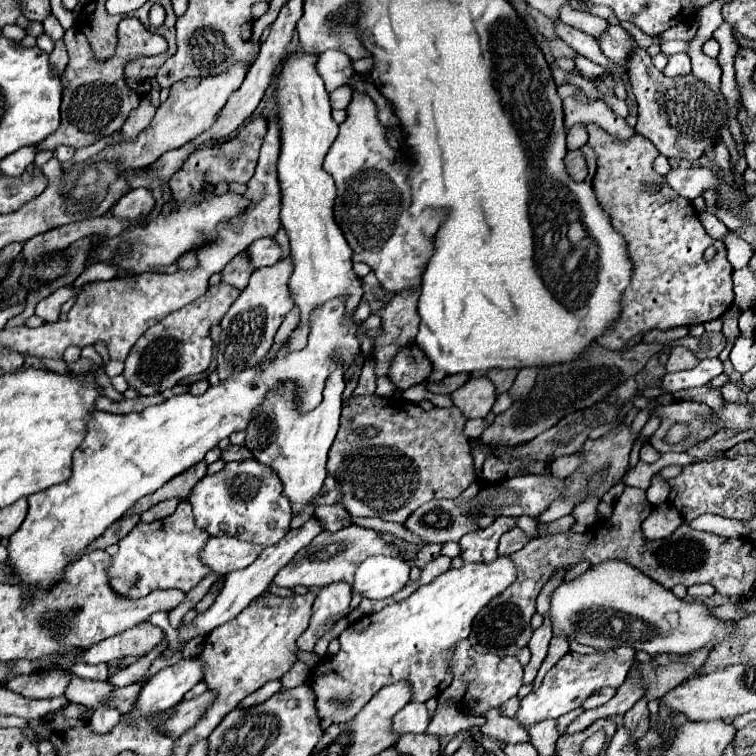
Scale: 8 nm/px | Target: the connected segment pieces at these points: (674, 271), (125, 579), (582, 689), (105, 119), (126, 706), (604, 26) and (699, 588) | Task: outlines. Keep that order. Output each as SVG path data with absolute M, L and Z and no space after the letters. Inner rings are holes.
M588 124L588 132L590 132L588 142L598 154L598 170L594 176L594 190L596 190L598 202L610 214L612 226L628 242L628 254L630 254L630 260L634 262L632 284L626 288L622 298L622 316L616 320L612 330L608 330L602 338L598 338L598 344L608 350L620 350L632 336L644 334L652 328L668 330L674 326L694 326L694 324L720 318L732 306L732 300L734 300L732 266L726 260L726 246L724 242L714 240L706 234L692 202L672 192L672 188L664 186L664 178L652 170L652 160L658 156L656 146L638 134L634 134L632 140L628 142L618 142L596 124ZM650 184L658 184L660 190L656 192L650 190ZM708 246L716 248L716 256L710 262L702 258L702 252Z
M180 502L178 510L156 522L136 524L120 542L118 552L112 556L108 568L108 582L116 594L128 598L140 598L154 590L180 588L182 592L192 590L210 570L200 562L200 550L208 542L208 532L194 526L192 506Z
M618 646L614 650L594 652L594 654L568 652L546 672L540 688L520 700L520 708L514 716L514 720L520 722L522 726L532 726L532 724L548 720L548 718L556 720L562 714L568 714L570 710L578 708L596 690L600 690L604 686L620 688L620 684L626 680L626 674L634 662L634 654L636 654L636 650L630 646Z
M124 18L120 22L118 30L118 48L114 58L108 62L96 62L92 60L92 50L88 46L88 40L84 34L80 34L76 28L66 30L64 44L70 56L70 64L64 70L64 96L62 96L62 124L60 128L48 136L42 144L38 144L38 150L56 150L60 144L82 148L90 146L96 140L104 136L112 136L118 132L128 118L128 112L138 106L140 96L132 92L124 82L124 64L136 56L150 56L150 50L144 52L148 46L142 36L142 22L136 18Z
M130 684L130 686L124 686L124 688L116 688L116 692L112 694L112 700L108 700L108 704L112 704L112 708L120 710L122 714L128 714L134 700L138 698L140 688L142 688L140 684Z
M570 4L562 6L560 8L560 20L574 26L574 28L580 28L584 30L586 34L594 36L596 42L600 42L600 36L608 30L608 22L604 18L598 18L590 12L578 12L578 10L572 10Z
M696 584L696 586L690 586L690 588L688 588L688 596L690 596L690 598L696 598L696 596L708 598L708 596L712 596L712 594L716 594L716 588L712 588L710 584Z

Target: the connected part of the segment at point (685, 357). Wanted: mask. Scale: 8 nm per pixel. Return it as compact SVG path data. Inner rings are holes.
M676 346L676 348L672 348L672 352L670 352L666 370L668 370L668 372L680 372L680 370L690 370L690 368L694 368L696 364L698 364L698 358L696 358L690 350L686 350L686 348L682 348L682 346Z

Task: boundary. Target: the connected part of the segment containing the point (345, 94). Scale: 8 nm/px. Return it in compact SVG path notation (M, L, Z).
M340 86L330 94L332 108L346 108L350 104L350 100L352 100L352 90L346 86Z

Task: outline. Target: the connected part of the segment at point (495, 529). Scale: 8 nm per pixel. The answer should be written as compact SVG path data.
M500 516L492 526L478 530L478 532L468 532L466 536L460 538L460 556L464 564L468 562L490 562L496 560L496 548L498 540L504 532L512 530L516 526L516 518Z

